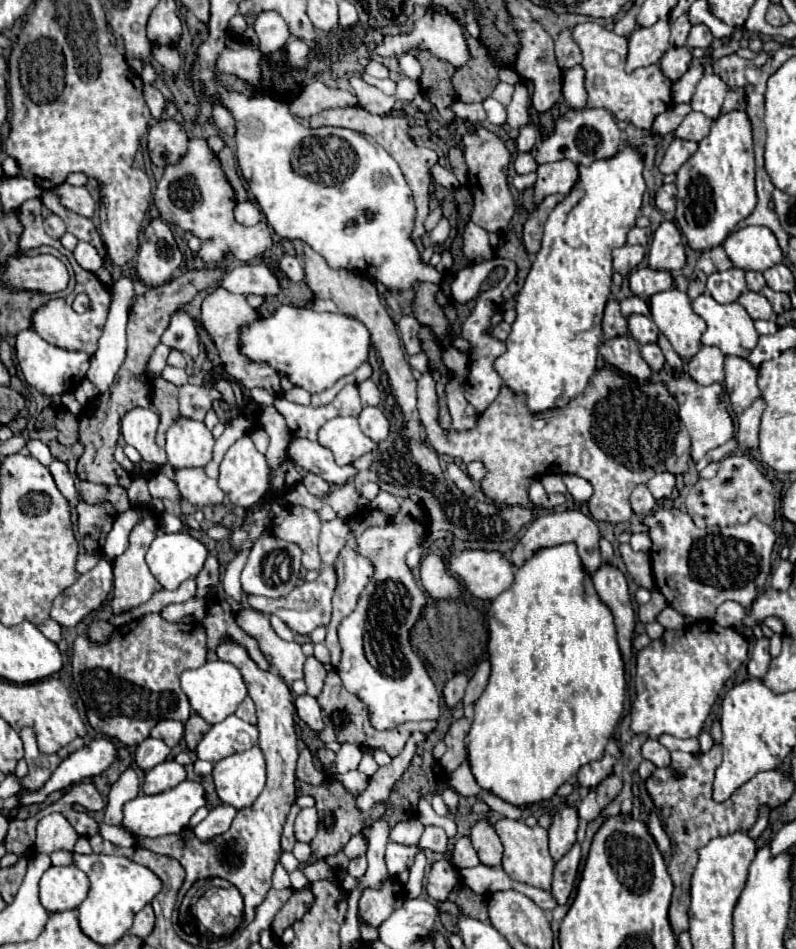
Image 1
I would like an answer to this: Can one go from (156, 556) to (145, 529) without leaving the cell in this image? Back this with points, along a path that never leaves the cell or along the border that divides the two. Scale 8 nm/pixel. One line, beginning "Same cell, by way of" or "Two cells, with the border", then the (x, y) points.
Two cells, with the border (160, 531), (156, 534), (147, 551), (146, 562), (153, 577), (159, 581), (162, 588)

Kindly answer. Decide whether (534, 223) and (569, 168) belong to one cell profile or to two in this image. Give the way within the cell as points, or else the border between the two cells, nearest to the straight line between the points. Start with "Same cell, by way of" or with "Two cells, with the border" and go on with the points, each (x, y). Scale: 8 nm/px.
Two cells, with the border (536, 204), (539, 204), (542, 200), (544, 200), (545, 197), (548, 197), (549, 195), (555, 193), (562, 193), (568, 196)

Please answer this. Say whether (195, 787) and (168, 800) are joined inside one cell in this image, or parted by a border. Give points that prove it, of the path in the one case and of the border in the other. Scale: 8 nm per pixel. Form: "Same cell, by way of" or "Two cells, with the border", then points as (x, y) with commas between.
Same cell, by way of (181, 793)

